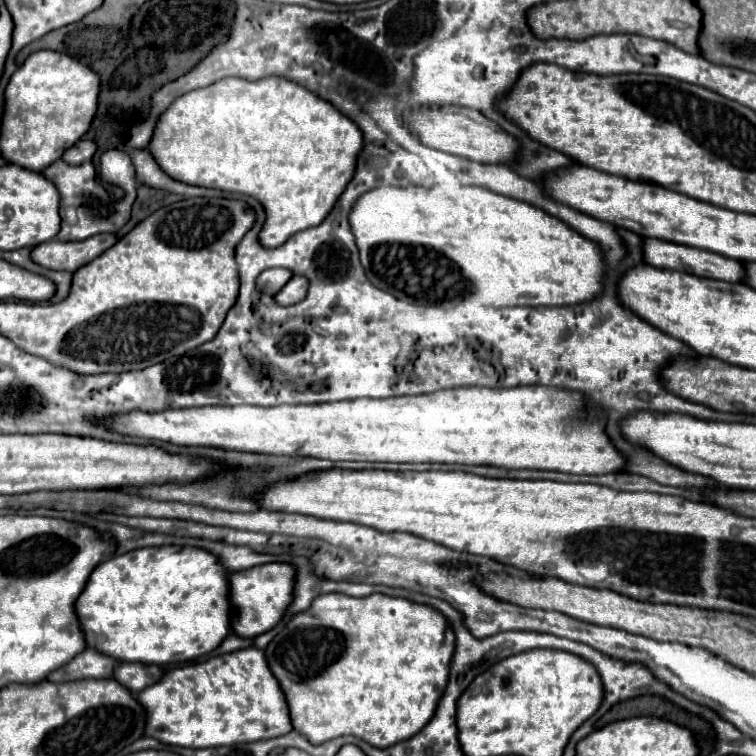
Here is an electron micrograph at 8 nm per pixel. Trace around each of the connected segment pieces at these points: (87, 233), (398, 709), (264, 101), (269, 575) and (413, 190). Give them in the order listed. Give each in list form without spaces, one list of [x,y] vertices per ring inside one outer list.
[[[54,161],[48,169],[42,171],[46,179],[56,183],[56,189],[60,191],[60,231],[56,239],[60,241],[84,241],[98,233],[116,233],[120,231],[128,219],[130,219],[130,207],[136,197],[136,185],[130,189],[130,201],[128,199],[110,199],[108,191],[98,179],[98,173],[90,161],[82,165],[68,165],[64,161]]]
[[[328,593],[318,595],[310,609],[296,613],[286,629],[264,649],[266,663],[278,679],[292,717],[292,727],[312,745],[352,735],[372,747],[384,749],[420,731],[434,715],[448,681],[448,663],[454,651],[454,633],[446,619],[402,597],[368,595],[362,599]]]
[[[236,77],[178,97],[160,115],[148,143],[148,151],[158,167],[174,181],[258,199],[266,211],[266,221],[258,235],[262,247],[278,247],[290,235],[320,225],[344,191],[348,179],[352,179],[360,149],[362,135],[356,123],[336,111],[328,101],[304,91],[304,87],[296,87],[286,79],[246,81]]]
[[[268,563],[252,567],[242,573],[232,573],[228,577],[230,585],[230,631],[238,637],[252,639],[270,631],[284,615],[286,607],[292,601],[294,587],[294,567],[286,563]]]
[[[379,186],[358,197],[348,213],[366,277],[378,289],[414,305],[468,299],[490,307],[574,305],[602,291],[602,251],[560,219],[482,187]]]

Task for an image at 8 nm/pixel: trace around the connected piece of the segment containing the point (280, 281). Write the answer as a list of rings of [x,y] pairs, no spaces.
[[[268,269],[256,279],[256,289],[266,295],[276,295],[288,281],[292,273],[288,269]]]

